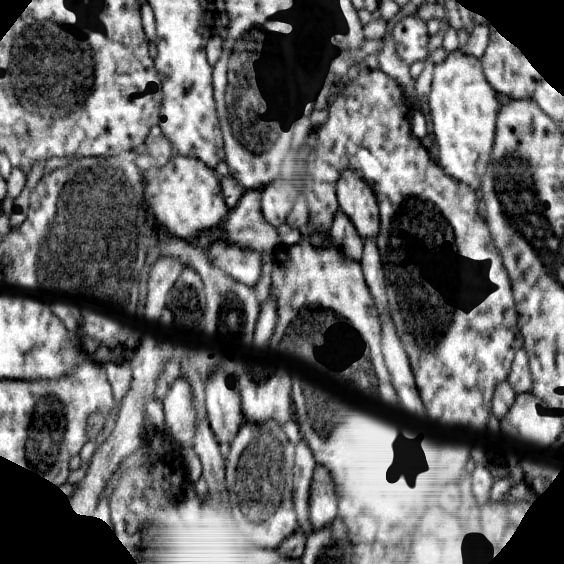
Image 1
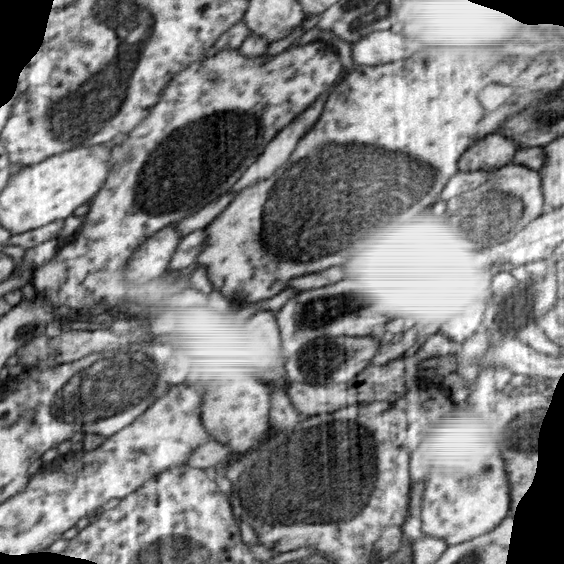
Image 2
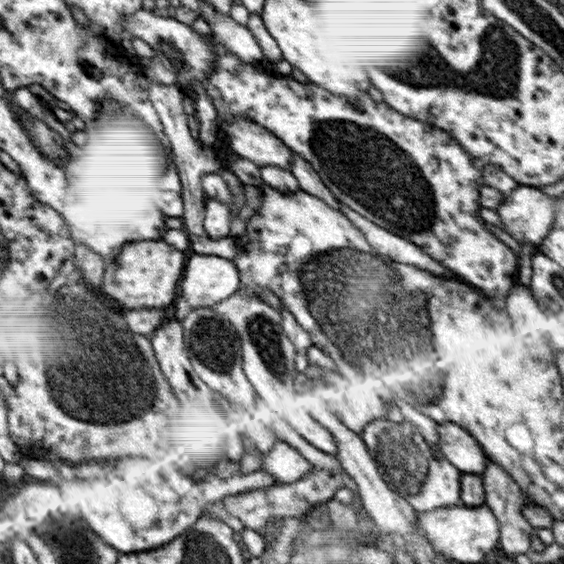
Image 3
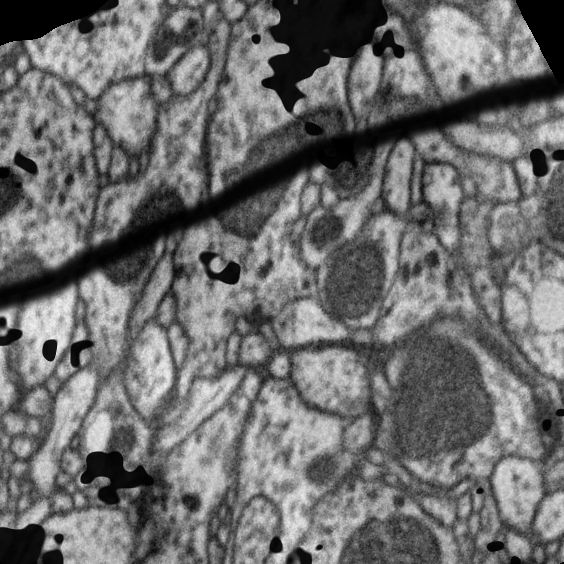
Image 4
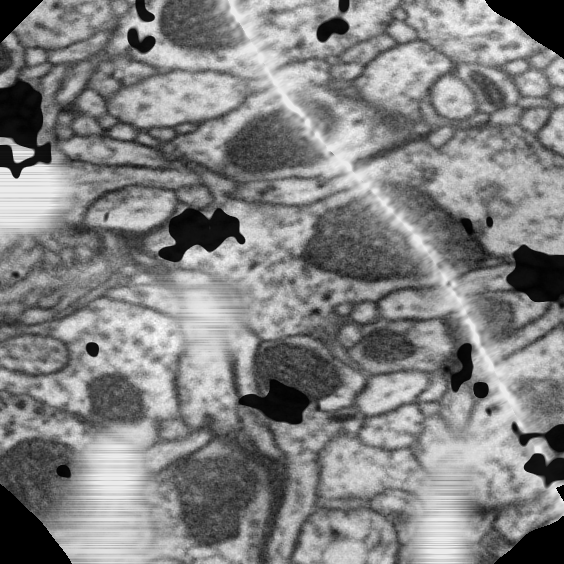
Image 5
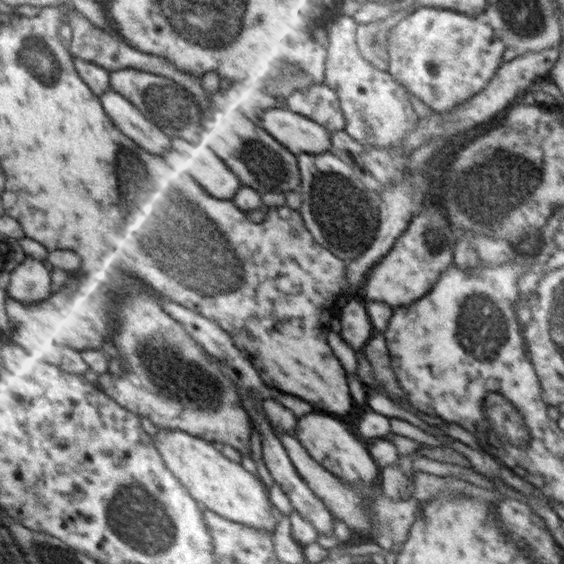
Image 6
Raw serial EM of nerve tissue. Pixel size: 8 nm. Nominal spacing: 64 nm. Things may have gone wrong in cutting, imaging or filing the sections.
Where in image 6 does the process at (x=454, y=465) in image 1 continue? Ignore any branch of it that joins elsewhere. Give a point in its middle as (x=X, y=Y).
(x=29, y=283)

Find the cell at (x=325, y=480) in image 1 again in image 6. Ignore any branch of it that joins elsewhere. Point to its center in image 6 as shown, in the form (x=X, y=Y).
(x=132, y=124)

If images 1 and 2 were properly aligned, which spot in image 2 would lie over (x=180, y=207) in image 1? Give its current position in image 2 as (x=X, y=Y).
(x=243, y=408)

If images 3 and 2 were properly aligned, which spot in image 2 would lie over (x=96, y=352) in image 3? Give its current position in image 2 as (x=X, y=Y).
(x=304, y=472)

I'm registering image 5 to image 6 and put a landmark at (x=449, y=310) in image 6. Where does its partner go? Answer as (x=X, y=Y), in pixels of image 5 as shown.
(x=152, y=387)

